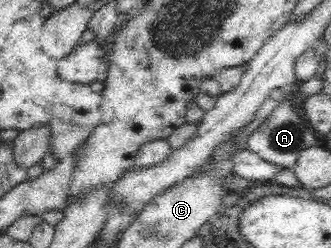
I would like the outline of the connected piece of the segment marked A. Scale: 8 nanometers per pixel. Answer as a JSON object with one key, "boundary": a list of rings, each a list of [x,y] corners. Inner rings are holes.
{"boundary":[[[286,97],[266,120],[254,131],[247,142],[248,150],[263,161],[270,162],[271,165],[278,165],[280,168],[290,169],[296,164],[300,153],[304,149],[314,146],[314,131],[309,122],[302,119],[292,105],[292,97]]]}

